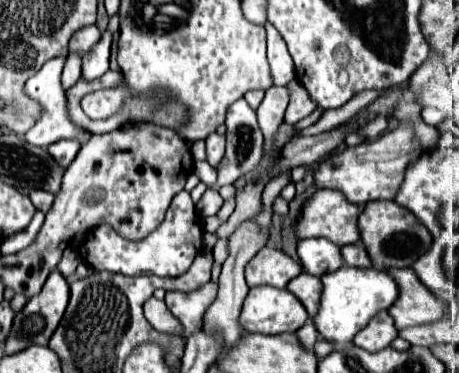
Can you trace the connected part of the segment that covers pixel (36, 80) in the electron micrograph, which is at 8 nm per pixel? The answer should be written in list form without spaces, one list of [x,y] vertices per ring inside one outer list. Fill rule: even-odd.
[[[57,56],[53,60],[49,60],[35,76],[31,76],[23,88],[23,92],[41,106],[41,116],[39,120],[35,122],[35,126],[25,134],[27,142],[31,142],[33,146],[41,146],[41,148],[47,148],[59,140],[77,140],[81,144],[85,144],[89,140],[89,132],[75,126],[69,118],[69,110],[67,110],[67,96],[65,96],[65,90],[61,88],[61,72],[63,72],[63,66],[65,66],[65,56]]]

